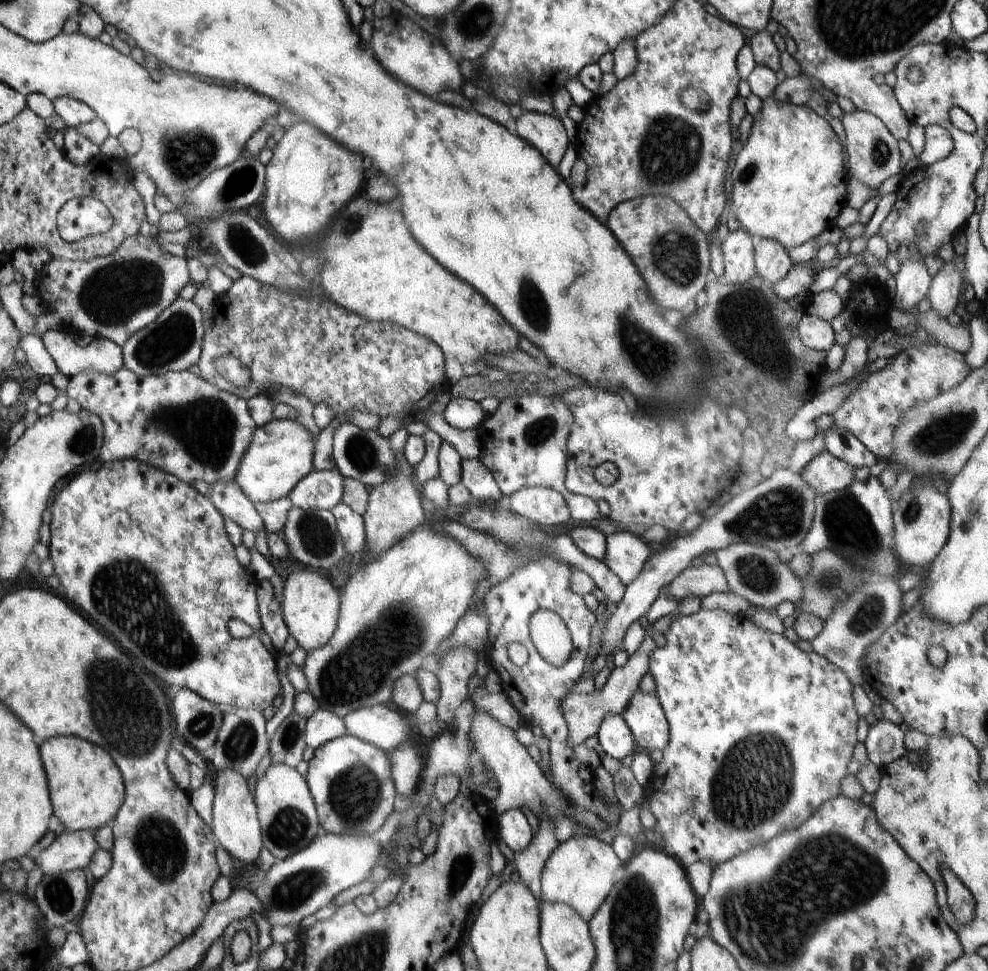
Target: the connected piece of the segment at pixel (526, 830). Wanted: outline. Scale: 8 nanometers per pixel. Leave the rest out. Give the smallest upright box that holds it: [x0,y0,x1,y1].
[498,809,532,853]

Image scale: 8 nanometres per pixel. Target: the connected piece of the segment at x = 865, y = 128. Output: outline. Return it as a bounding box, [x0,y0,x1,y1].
[841,109,903,190]

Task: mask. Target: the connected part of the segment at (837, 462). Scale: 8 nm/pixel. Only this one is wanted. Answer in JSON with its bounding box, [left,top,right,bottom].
[800,450,854,496]

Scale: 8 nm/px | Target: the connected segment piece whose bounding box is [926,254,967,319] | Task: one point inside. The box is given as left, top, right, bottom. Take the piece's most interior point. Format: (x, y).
(944, 293)

